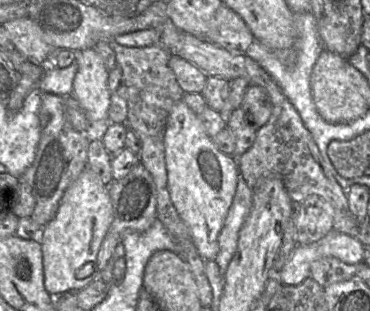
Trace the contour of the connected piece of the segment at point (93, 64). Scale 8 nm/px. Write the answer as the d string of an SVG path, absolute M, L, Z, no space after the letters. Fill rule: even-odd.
M94 48L76 52L78 70L71 97L86 113L90 122L107 120L110 104L108 70Z

